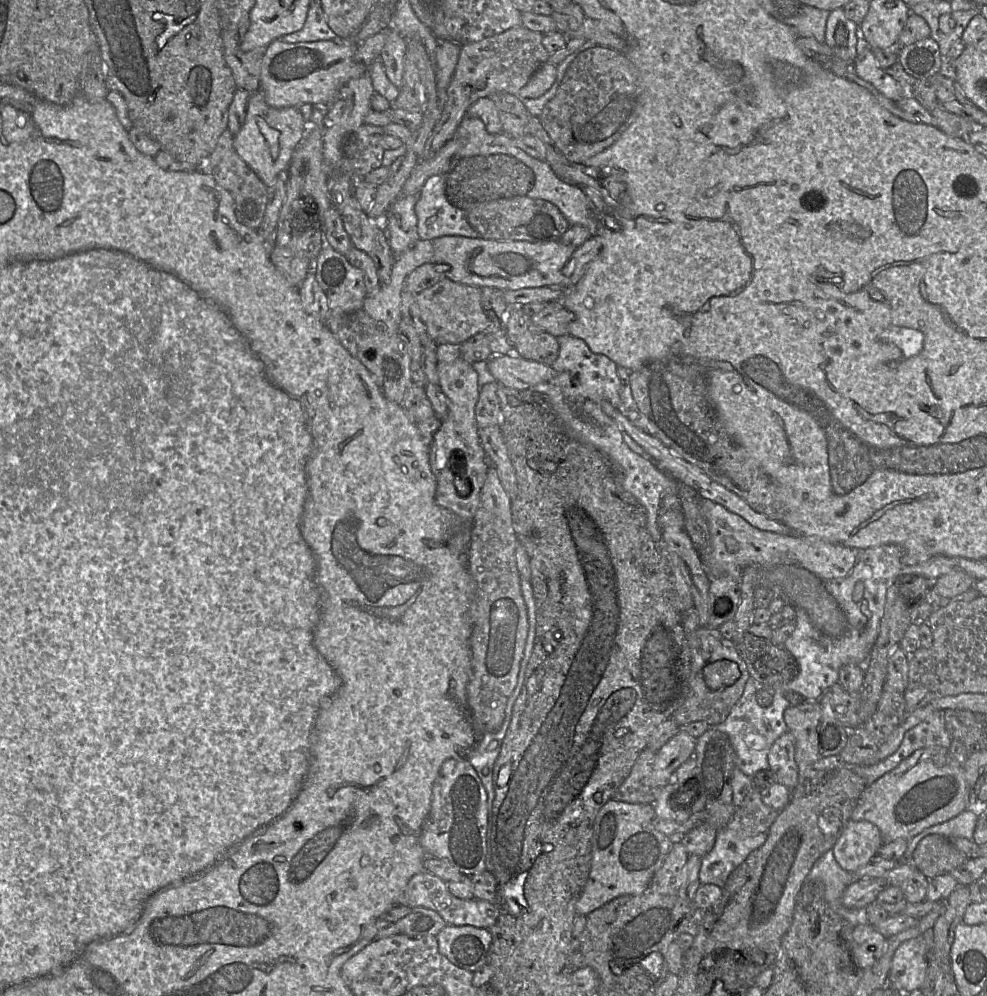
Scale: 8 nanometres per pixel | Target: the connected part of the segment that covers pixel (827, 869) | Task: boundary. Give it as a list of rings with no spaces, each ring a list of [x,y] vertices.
[[[832,849],[824,853],[814,864],[808,881],[823,885],[824,899],[833,911],[855,924],[868,922],[866,909],[849,909],[842,904],[844,890],[854,880],[853,873],[844,870],[836,861]]]

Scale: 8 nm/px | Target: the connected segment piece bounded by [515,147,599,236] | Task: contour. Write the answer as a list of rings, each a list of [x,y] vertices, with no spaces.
[[[519,147],[516,154],[518,158],[515,161],[529,166],[535,175],[535,184],[527,197],[553,203],[571,226],[581,225],[589,229],[593,236],[599,235],[599,218],[580,186],[561,180],[546,160],[533,158]]]

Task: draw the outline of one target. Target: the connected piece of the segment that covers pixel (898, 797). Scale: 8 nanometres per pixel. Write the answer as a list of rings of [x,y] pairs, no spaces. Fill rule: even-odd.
[[[929,747],[916,750],[892,771],[867,786],[850,820],[868,821],[875,825],[880,831],[882,844],[886,844],[900,838],[909,841],[925,829],[948,822],[969,808],[971,808],[971,791],[966,782],[964,767],[949,764],[948,749]]]

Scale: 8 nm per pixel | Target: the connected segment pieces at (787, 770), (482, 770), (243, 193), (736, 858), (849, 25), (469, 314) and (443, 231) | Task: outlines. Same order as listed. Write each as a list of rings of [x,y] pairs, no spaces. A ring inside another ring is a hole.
[[[789,731],[780,736],[771,746],[768,763],[769,769],[775,773],[778,783],[791,791],[796,788],[799,780],[799,768],[795,762],[794,739]]]
[[[506,719],[498,732],[483,732],[477,745],[471,750],[468,757],[466,757],[477,771],[486,790],[489,811],[494,800],[492,769],[499,755],[508,722],[509,720]]]
[[[226,129],[217,142],[214,151],[199,166],[199,171],[213,177],[231,193],[235,202],[235,216],[244,226],[257,231],[261,226],[268,201],[267,187],[237,154],[233,146],[233,135]]]
[[[737,810],[730,823],[717,832],[713,849],[701,857],[699,881],[722,888],[729,875],[767,839],[767,833],[748,835],[740,823]]]
[[[843,8],[830,11],[824,43],[836,57],[847,63],[854,63],[859,38],[863,39],[859,25],[847,18]]]
[[[444,278],[415,297],[427,333],[437,344],[462,344],[478,333],[488,335],[495,332],[492,321],[483,309],[479,287]]]
[[[444,175],[430,177],[424,184],[414,210],[420,239],[432,241],[441,236],[481,238],[468,222],[467,211],[453,206],[445,194]]]

